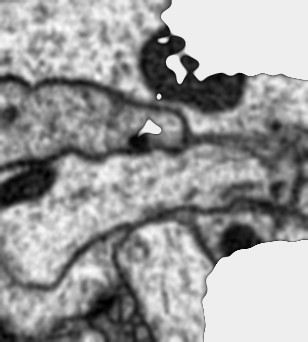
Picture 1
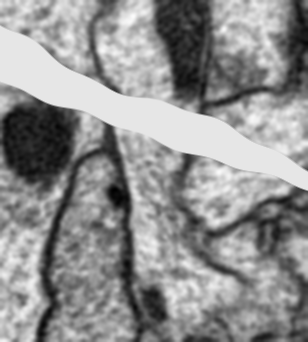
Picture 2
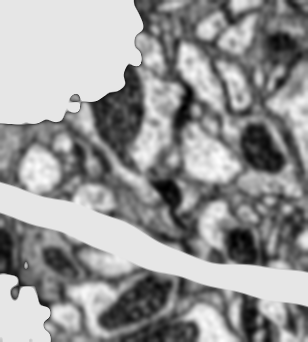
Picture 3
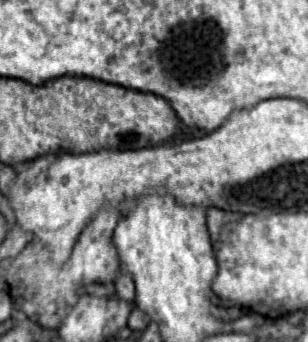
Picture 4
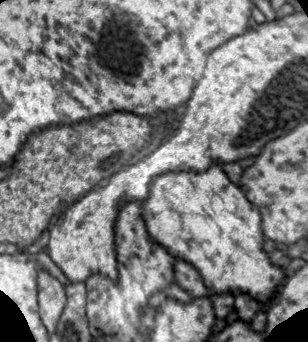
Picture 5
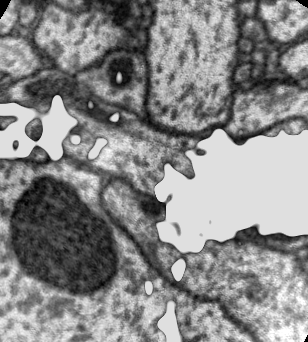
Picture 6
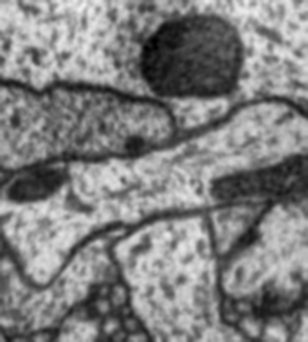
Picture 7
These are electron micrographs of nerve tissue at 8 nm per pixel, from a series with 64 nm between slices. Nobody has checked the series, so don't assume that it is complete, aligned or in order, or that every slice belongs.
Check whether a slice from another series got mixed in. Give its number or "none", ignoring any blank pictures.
3

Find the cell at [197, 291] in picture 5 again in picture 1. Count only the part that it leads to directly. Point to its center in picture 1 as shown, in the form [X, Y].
[128, 310]

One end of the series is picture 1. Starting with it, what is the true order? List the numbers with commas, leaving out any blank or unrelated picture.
1, 6, 7, 2, 4, 5

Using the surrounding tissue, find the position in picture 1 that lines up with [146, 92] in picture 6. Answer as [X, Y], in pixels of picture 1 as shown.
[203, 237]

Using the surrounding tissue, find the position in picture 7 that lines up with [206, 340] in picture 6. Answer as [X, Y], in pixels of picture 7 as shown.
[25, 51]

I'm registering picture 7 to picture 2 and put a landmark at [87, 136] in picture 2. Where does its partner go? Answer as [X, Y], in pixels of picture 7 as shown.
[188, 107]

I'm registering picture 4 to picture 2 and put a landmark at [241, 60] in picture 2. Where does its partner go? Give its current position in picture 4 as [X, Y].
[247, 249]

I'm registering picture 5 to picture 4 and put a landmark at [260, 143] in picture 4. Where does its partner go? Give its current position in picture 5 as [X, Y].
[227, 92]

